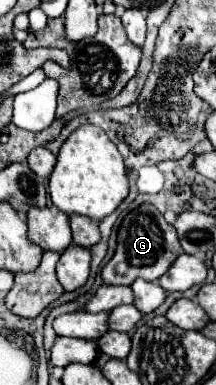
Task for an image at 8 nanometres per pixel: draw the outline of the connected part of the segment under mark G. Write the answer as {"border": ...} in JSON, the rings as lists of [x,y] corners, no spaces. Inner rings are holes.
{"border":[[[143,203],[123,217],[117,231],[115,255],[101,269],[101,277],[109,285],[131,285],[137,277],[145,281],[157,281],[179,255],[181,255],[181,245],[175,227],[163,219],[163,213],[155,205]]]}

